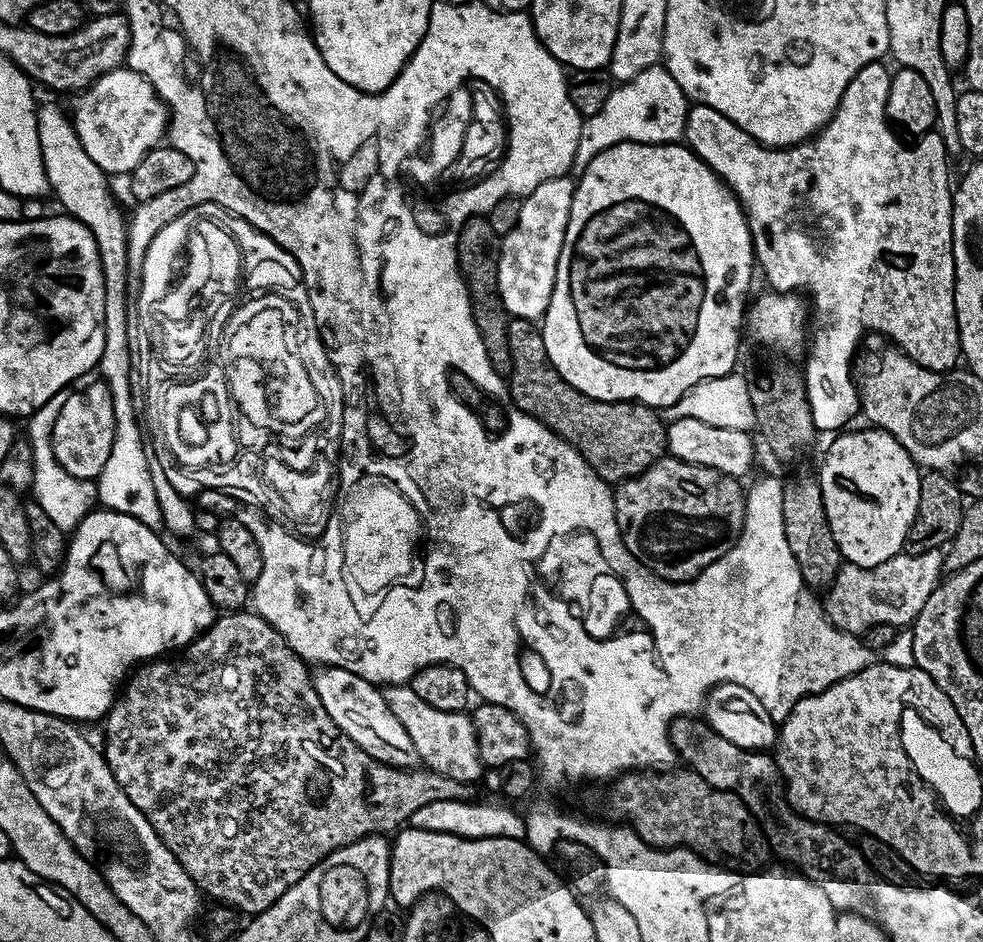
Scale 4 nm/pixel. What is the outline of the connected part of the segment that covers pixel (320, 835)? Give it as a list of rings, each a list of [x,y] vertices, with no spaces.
[[[232,610],[227,614],[217,615],[216,619],[212,621],[211,626],[209,626],[205,632],[199,633],[191,644],[185,644],[179,654],[172,654],[167,658],[157,658],[141,663],[139,667],[127,677],[122,691],[117,695],[116,699],[112,701],[112,707],[109,708],[107,716],[105,716],[102,721],[102,727],[104,727],[104,744],[102,743],[104,760],[110,766],[114,778],[118,782],[120,789],[126,794],[126,798],[130,798],[130,802],[134,802],[134,806],[138,806],[138,810],[150,822],[150,826],[154,826],[154,830],[158,834],[160,841],[168,847],[170,854],[174,854],[174,858],[178,858],[178,862],[184,867],[186,874],[190,874],[190,878],[195,882],[196,887],[200,889],[201,893],[208,895],[209,892],[214,899],[220,900],[216,902],[221,902],[232,910],[237,908],[240,912],[255,914],[266,910],[270,906],[274,906],[274,902],[278,902],[278,898],[282,898],[282,894],[286,894],[286,890],[290,885],[298,883],[319,860],[326,859],[329,854],[342,846],[358,842],[364,836],[388,834],[388,831],[391,833],[393,830],[399,829],[401,825],[408,822],[411,815],[419,808],[422,808],[422,806],[427,806],[432,802],[446,802],[447,800],[475,801],[478,796],[478,794],[476,794],[477,785],[475,783],[446,778],[442,774],[438,774],[432,771],[432,769],[423,766],[392,768],[390,765],[376,761],[366,750],[362,750],[354,742],[350,742],[350,738],[346,738],[346,734],[342,734],[342,730],[338,730],[338,726],[330,718],[330,714],[326,714],[326,706],[322,706],[322,702],[318,698],[316,687],[312,684],[313,673],[311,671],[308,672],[308,668],[309,665],[301,660],[300,655],[285,642],[282,634],[278,634],[278,630],[274,630],[274,626],[270,626],[270,622],[263,620],[255,610]]]

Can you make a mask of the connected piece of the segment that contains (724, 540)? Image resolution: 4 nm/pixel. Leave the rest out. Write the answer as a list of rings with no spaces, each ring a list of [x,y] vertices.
[[[663,456],[652,464],[650,472],[621,481],[614,490],[615,520],[626,542],[628,552],[646,564],[656,576],[680,583],[699,576],[704,568],[723,559],[739,539],[745,516],[745,489],[735,477],[722,474],[713,467],[700,467]]]

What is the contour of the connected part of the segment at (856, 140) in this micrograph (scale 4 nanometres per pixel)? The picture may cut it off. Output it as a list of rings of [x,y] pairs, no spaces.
[[[879,63],[867,64],[866,66],[862,66],[862,70],[858,70],[858,74],[854,74],[850,86],[846,86],[846,94],[842,94],[842,102],[838,102],[838,110],[830,118],[828,125],[825,128],[820,129],[820,131],[812,137],[810,142],[795,144],[789,148],[768,148],[764,144],[758,143],[758,141],[750,134],[746,134],[746,130],[742,130],[734,122],[730,122],[730,118],[726,118],[726,114],[718,114],[718,110],[714,110],[705,104],[692,104],[691,107],[689,107],[686,126],[684,127],[684,140],[686,141],[687,147],[691,148],[701,160],[706,161],[706,163],[715,170],[716,175],[719,176],[720,179],[732,189],[733,194],[739,198],[740,205],[744,208],[744,214],[748,217],[748,228],[752,231],[754,260],[758,265],[759,271],[761,268],[761,270],[764,271],[765,278],[768,279],[767,287],[777,292],[796,292],[797,290],[801,290],[800,288],[805,288],[805,290],[812,295],[812,304],[816,307],[816,312],[820,315],[820,320],[824,325],[817,330],[816,337],[814,337],[813,340],[811,337],[810,355],[803,361],[805,364],[804,366],[802,365],[802,375],[804,377],[804,389],[808,395],[808,401],[810,402],[810,414],[814,414],[814,426],[816,427],[817,433],[820,434],[824,434],[824,432],[832,432],[831,434],[836,434],[841,430],[847,429],[849,425],[851,425],[848,423],[850,423],[855,416],[858,416],[858,413],[860,412],[860,394],[857,381],[854,379],[854,372],[852,376],[851,364],[852,355],[856,352],[856,339],[858,339],[867,328],[872,332],[881,332],[882,335],[889,336],[889,338],[892,339],[889,341],[891,341],[895,347],[899,348],[900,351],[905,352],[911,360],[918,362],[923,368],[928,368],[932,372],[951,372],[962,360],[960,335],[958,334],[958,326],[956,325],[956,307],[954,306],[954,286],[956,285],[956,263],[954,262],[954,254],[952,253],[952,193],[954,188],[951,183],[948,185],[948,163],[950,163],[950,157],[948,151],[944,149],[942,138],[938,134],[925,134],[919,137],[919,139],[915,141],[916,145],[914,145],[913,148],[907,148],[907,146],[895,136],[897,133],[894,131],[893,125],[889,123],[888,111],[886,110],[886,102],[888,101],[888,91],[890,90],[892,77],[889,69],[886,70],[880,67],[884,66],[881,66]]]

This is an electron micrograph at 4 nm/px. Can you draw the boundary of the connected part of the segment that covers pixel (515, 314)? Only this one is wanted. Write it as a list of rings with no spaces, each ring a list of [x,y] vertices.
[[[571,175],[559,176],[558,178],[550,178],[546,182],[542,182],[529,193],[528,196],[523,197],[519,201],[520,213],[516,216],[516,225],[509,230],[508,233],[503,233],[502,239],[498,244],[498,255],[496,258],[496,265],[498,266],[498,290],[500,291],[500,297],[504,303],[504,308],[509,314],[509,317],[517,320],[531,320],[533,322],[543,321],[546,310],[550,306],[550,294],[554,290],[554,282],[556,281],[556,271],[558,270],[558,258],[562,254],[562,242],[566,238],[566,226],[568,225],[568,219],[570,218],[570,210],[572,209],[572,199],[574,198],[574,190],[576,189],[576,180]]]

